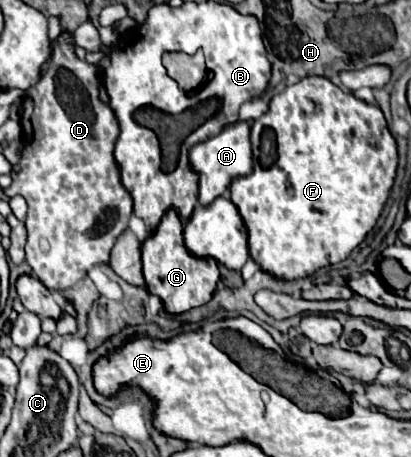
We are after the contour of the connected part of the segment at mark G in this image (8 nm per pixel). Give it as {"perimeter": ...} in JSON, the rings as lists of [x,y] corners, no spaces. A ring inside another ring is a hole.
{"perimeter":[[[169,210],[155,232],[143,242],[143,276],[149,294],[161,298],[169,314],[183,314],[191,308],[203,306],[213,298],[219,282],[219,266],[213,258],[195,258],[183,244],[183,222],[175,210]]]}

